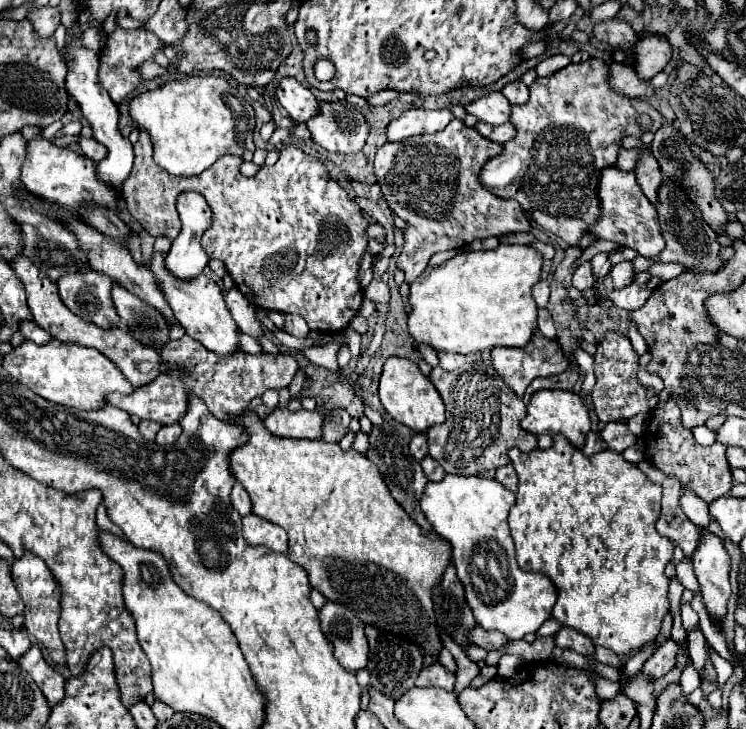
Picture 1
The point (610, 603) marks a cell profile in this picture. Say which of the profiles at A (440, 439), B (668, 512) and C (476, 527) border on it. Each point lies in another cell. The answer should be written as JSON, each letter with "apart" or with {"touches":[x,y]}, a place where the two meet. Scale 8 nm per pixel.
{"A":{"touches":[519,449]},"B":{"touches":[661,504]},"C":{"touches":[520,566]}}

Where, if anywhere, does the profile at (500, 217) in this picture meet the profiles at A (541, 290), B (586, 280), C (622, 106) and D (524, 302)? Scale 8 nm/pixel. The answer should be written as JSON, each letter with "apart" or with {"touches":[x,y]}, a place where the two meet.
{"A":"apart","B":"apart","C":{"touches":[510,199]},"D":{"touches":[420,274]}}

